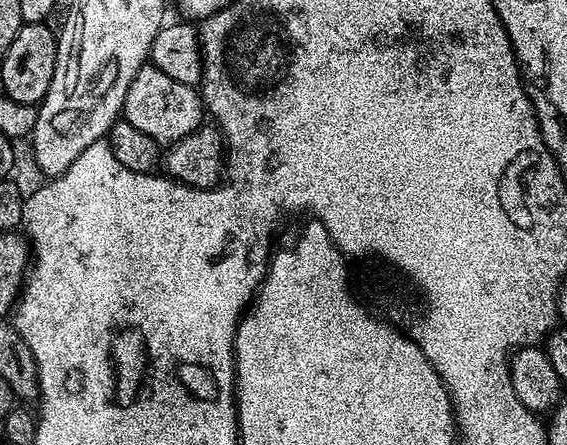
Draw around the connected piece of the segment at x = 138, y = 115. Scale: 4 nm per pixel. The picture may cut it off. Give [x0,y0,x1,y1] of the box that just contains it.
[122,66,204,146]

